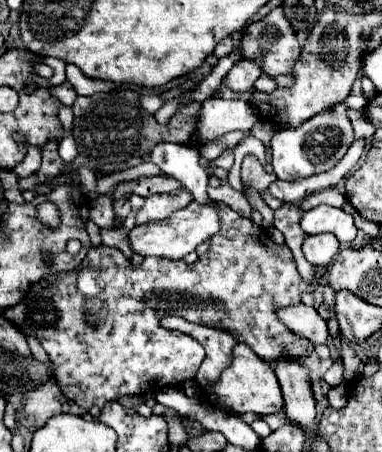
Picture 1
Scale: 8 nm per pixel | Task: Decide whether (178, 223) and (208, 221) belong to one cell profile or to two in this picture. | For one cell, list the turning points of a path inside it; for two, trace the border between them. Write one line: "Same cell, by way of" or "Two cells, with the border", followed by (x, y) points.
Same cell, by way of (193, 223)

